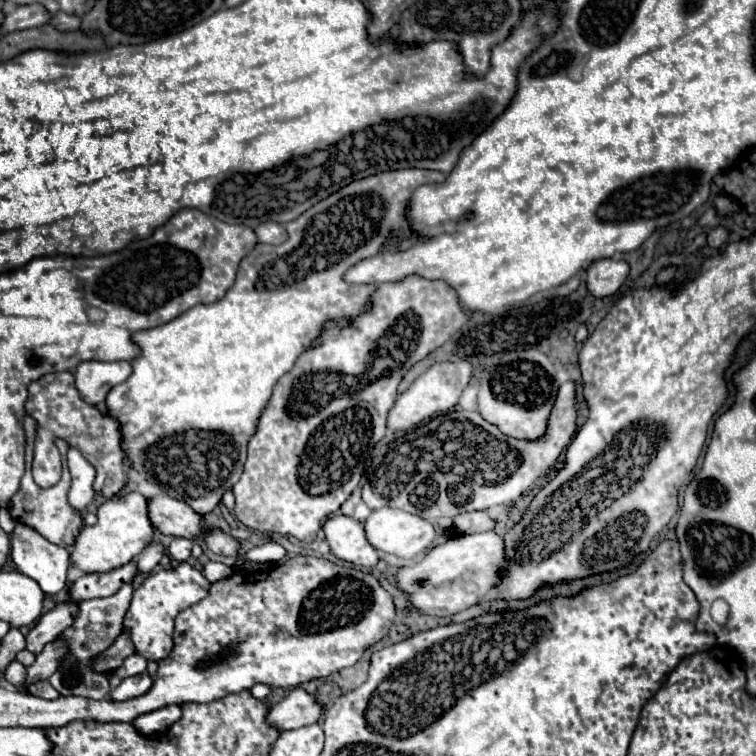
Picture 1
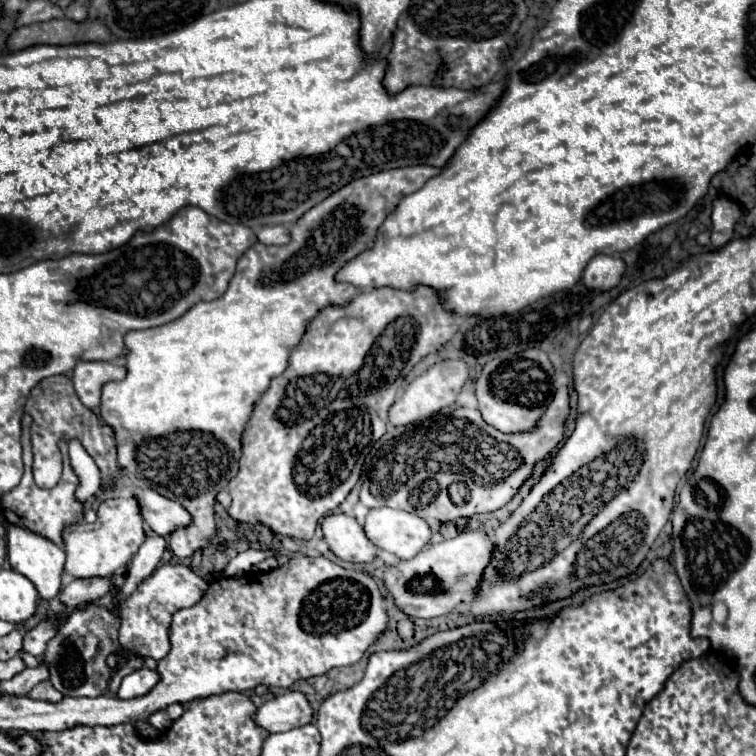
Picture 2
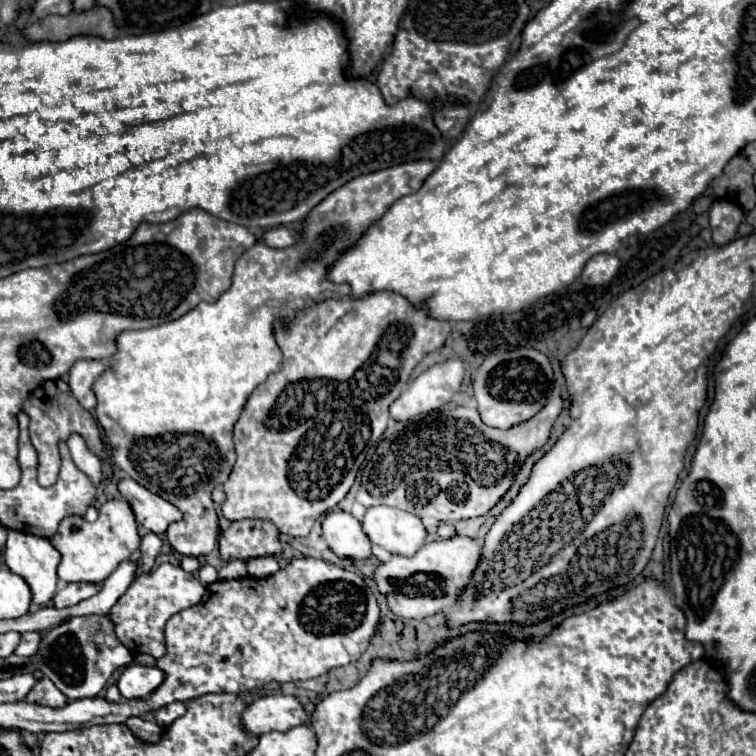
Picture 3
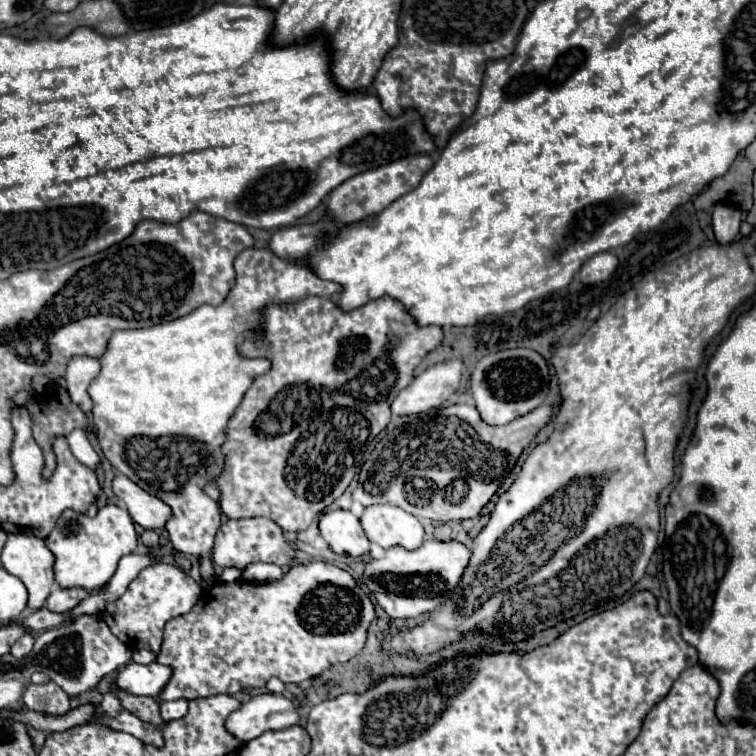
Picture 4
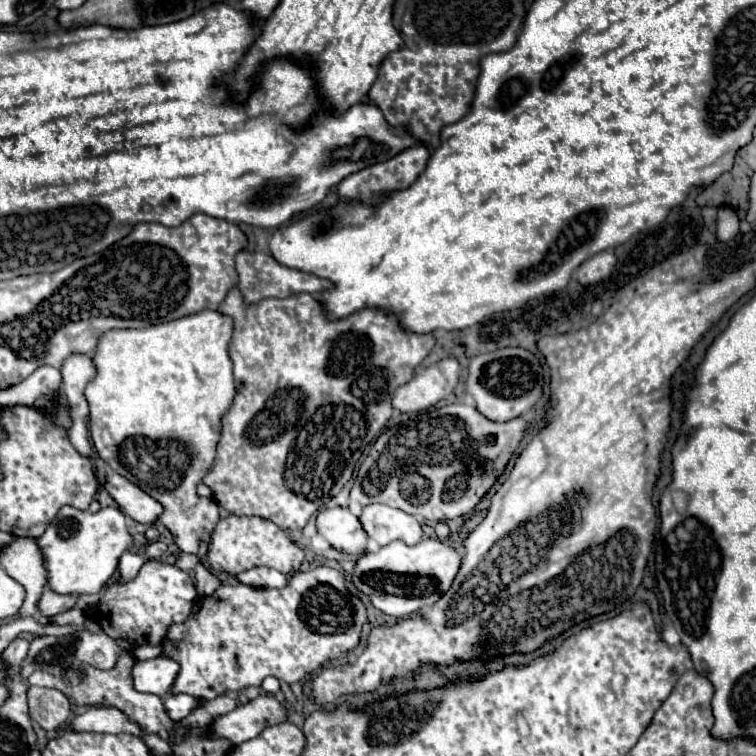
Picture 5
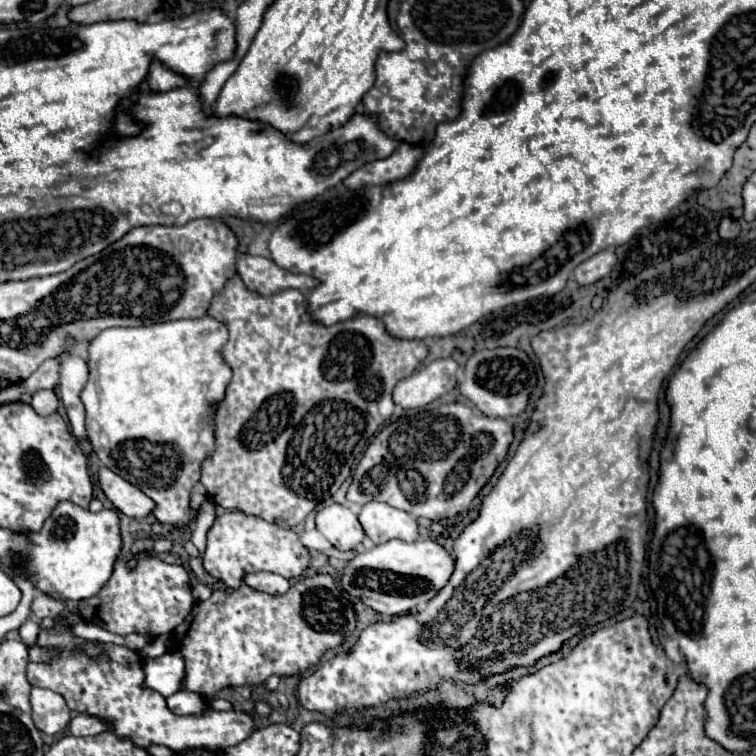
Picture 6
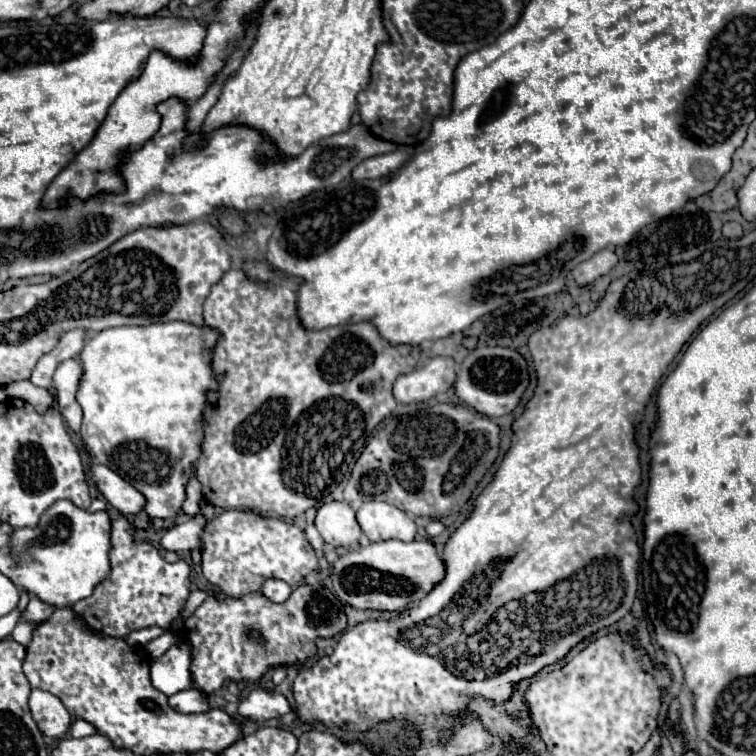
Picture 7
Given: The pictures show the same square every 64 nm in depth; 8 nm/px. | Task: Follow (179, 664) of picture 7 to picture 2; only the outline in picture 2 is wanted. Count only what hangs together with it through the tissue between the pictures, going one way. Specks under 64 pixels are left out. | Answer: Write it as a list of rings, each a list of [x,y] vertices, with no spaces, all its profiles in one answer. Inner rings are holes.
[[[146,666],[144,668],[138,668],[130,674],[126,674],[122,678],[122,684],[120,684],[120,690],[118,690],[118,698],[138,698],[138,696],[144,696],[148,694],[160,680],[160,674],[156,670],[148,670]]]

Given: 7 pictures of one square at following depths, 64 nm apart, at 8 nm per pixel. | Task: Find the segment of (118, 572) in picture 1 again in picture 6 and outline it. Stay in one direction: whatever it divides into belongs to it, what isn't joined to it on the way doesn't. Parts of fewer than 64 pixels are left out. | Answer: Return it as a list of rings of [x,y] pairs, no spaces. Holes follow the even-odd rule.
[[[36,594],[36,598],[32,600],[32,614],[36,618],[56,618],[58,614],[62,614],[64,610],[64,602],[54,600],[46,594]]]

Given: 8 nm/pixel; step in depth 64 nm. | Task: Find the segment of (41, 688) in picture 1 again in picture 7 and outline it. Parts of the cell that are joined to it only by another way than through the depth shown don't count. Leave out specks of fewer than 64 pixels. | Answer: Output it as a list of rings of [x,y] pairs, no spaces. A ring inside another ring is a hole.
[[[32,690],[28,706],[30,706],[32,718],[36,720],[36,724],[44,736],[48,736],[48,738],[66,736],[66,732],[70,730],[70,724],[72,724],[72,716],[68,714],[68,710],[60,702],[60,698],[56,698],[50,692],[44,692],[44,690]]]

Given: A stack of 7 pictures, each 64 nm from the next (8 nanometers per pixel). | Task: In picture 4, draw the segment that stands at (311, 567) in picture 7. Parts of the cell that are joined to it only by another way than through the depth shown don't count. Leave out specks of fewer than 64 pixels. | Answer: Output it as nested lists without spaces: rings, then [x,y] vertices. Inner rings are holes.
[[[240,518],[228,520],[216,532],[216,542],[212,548],[212,562],[220,568],[234,566],[244,570],[252,562],[272,562],[276,566],[290,566],[296,558],[296,550],[284,540],[280,526],[268,518]]]

